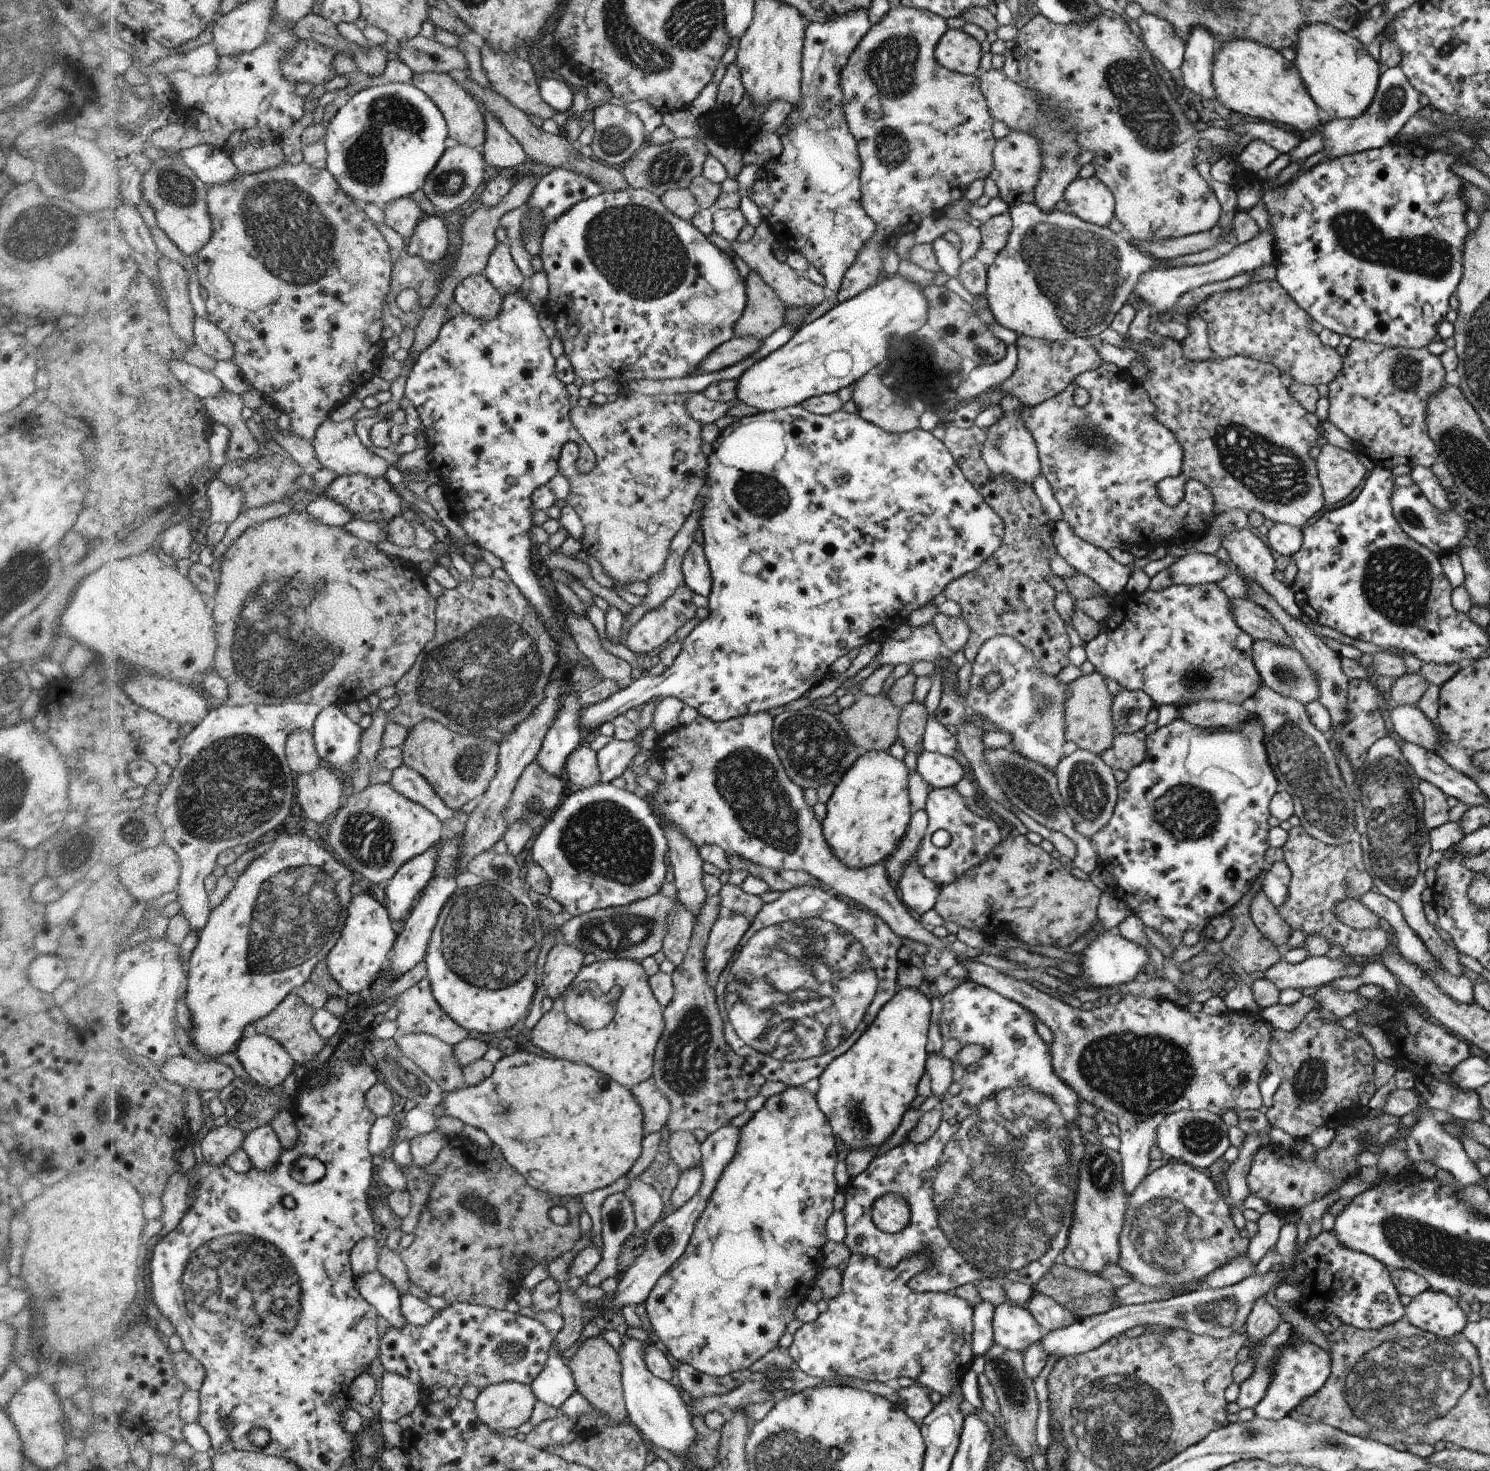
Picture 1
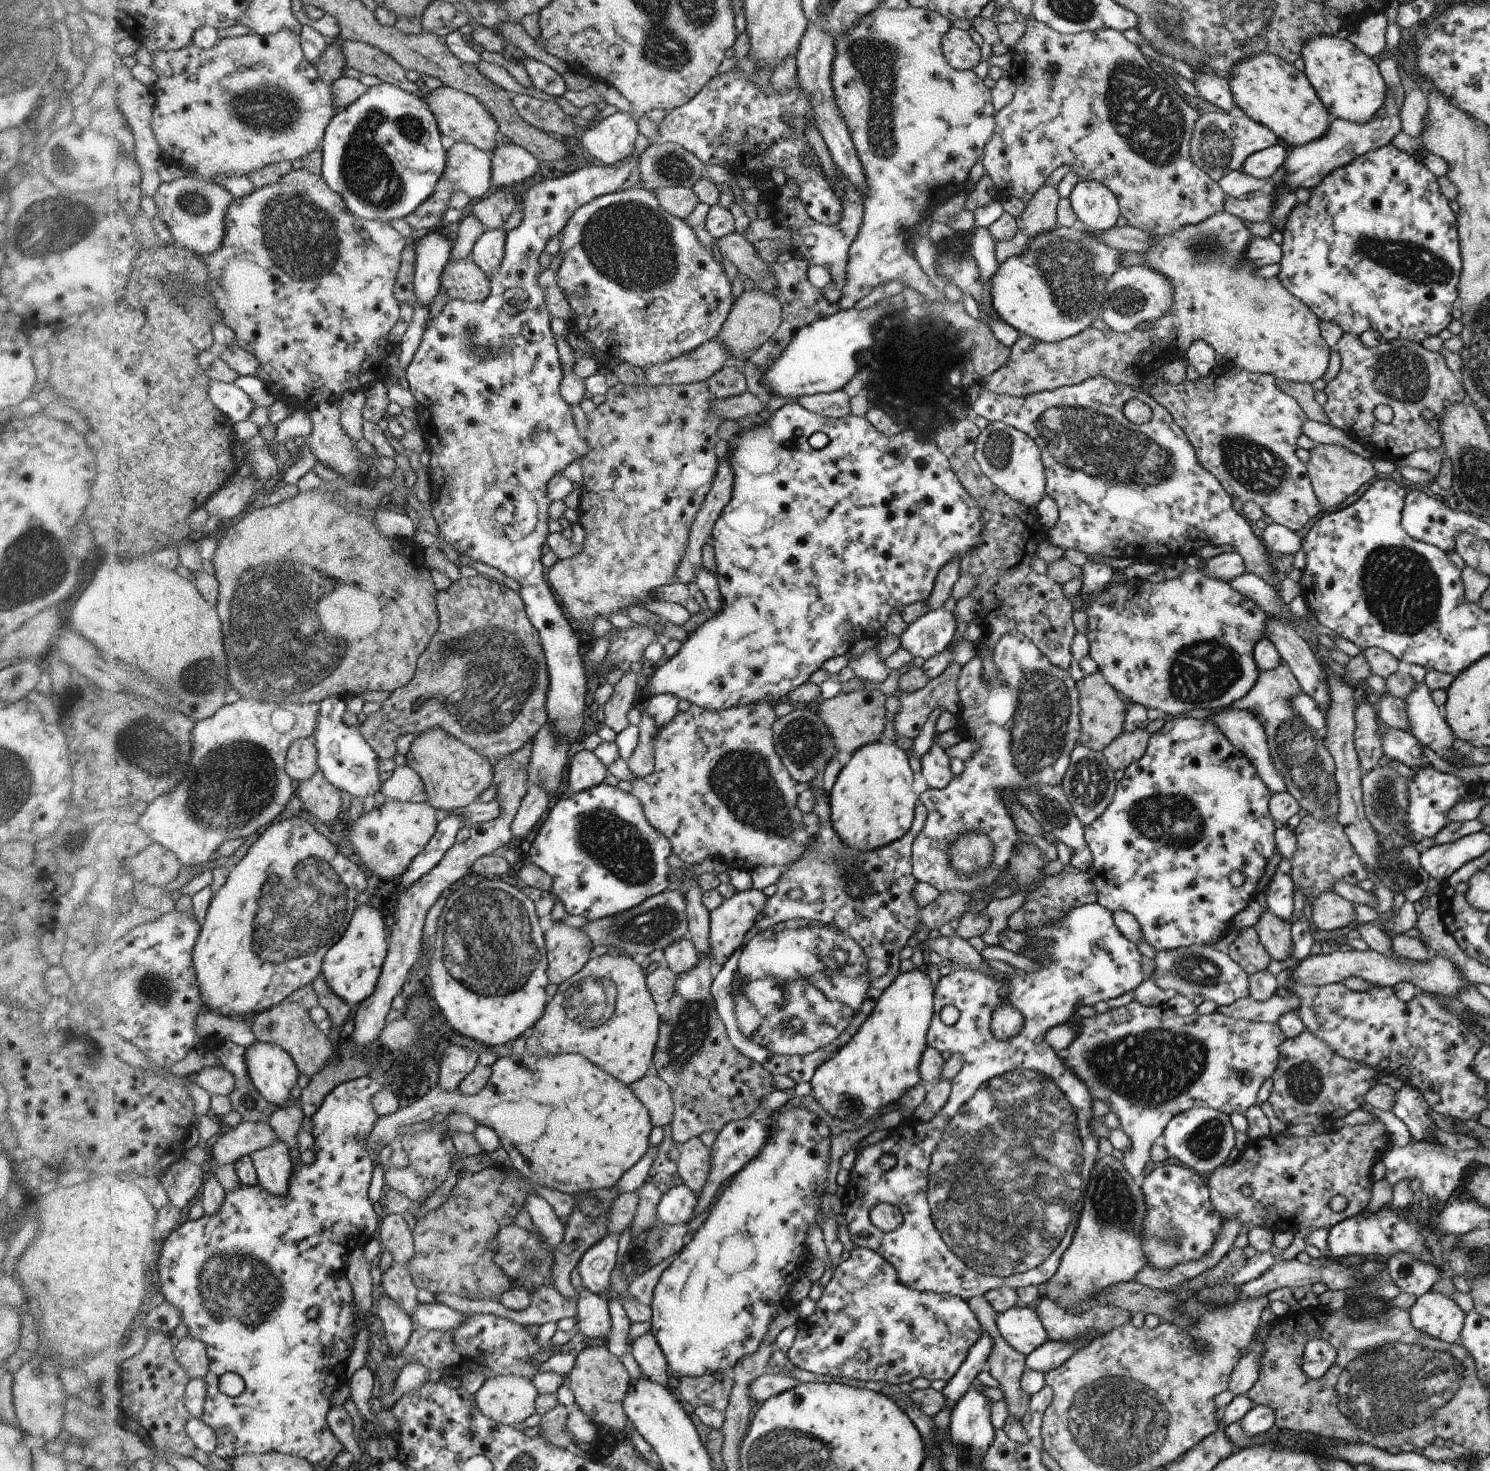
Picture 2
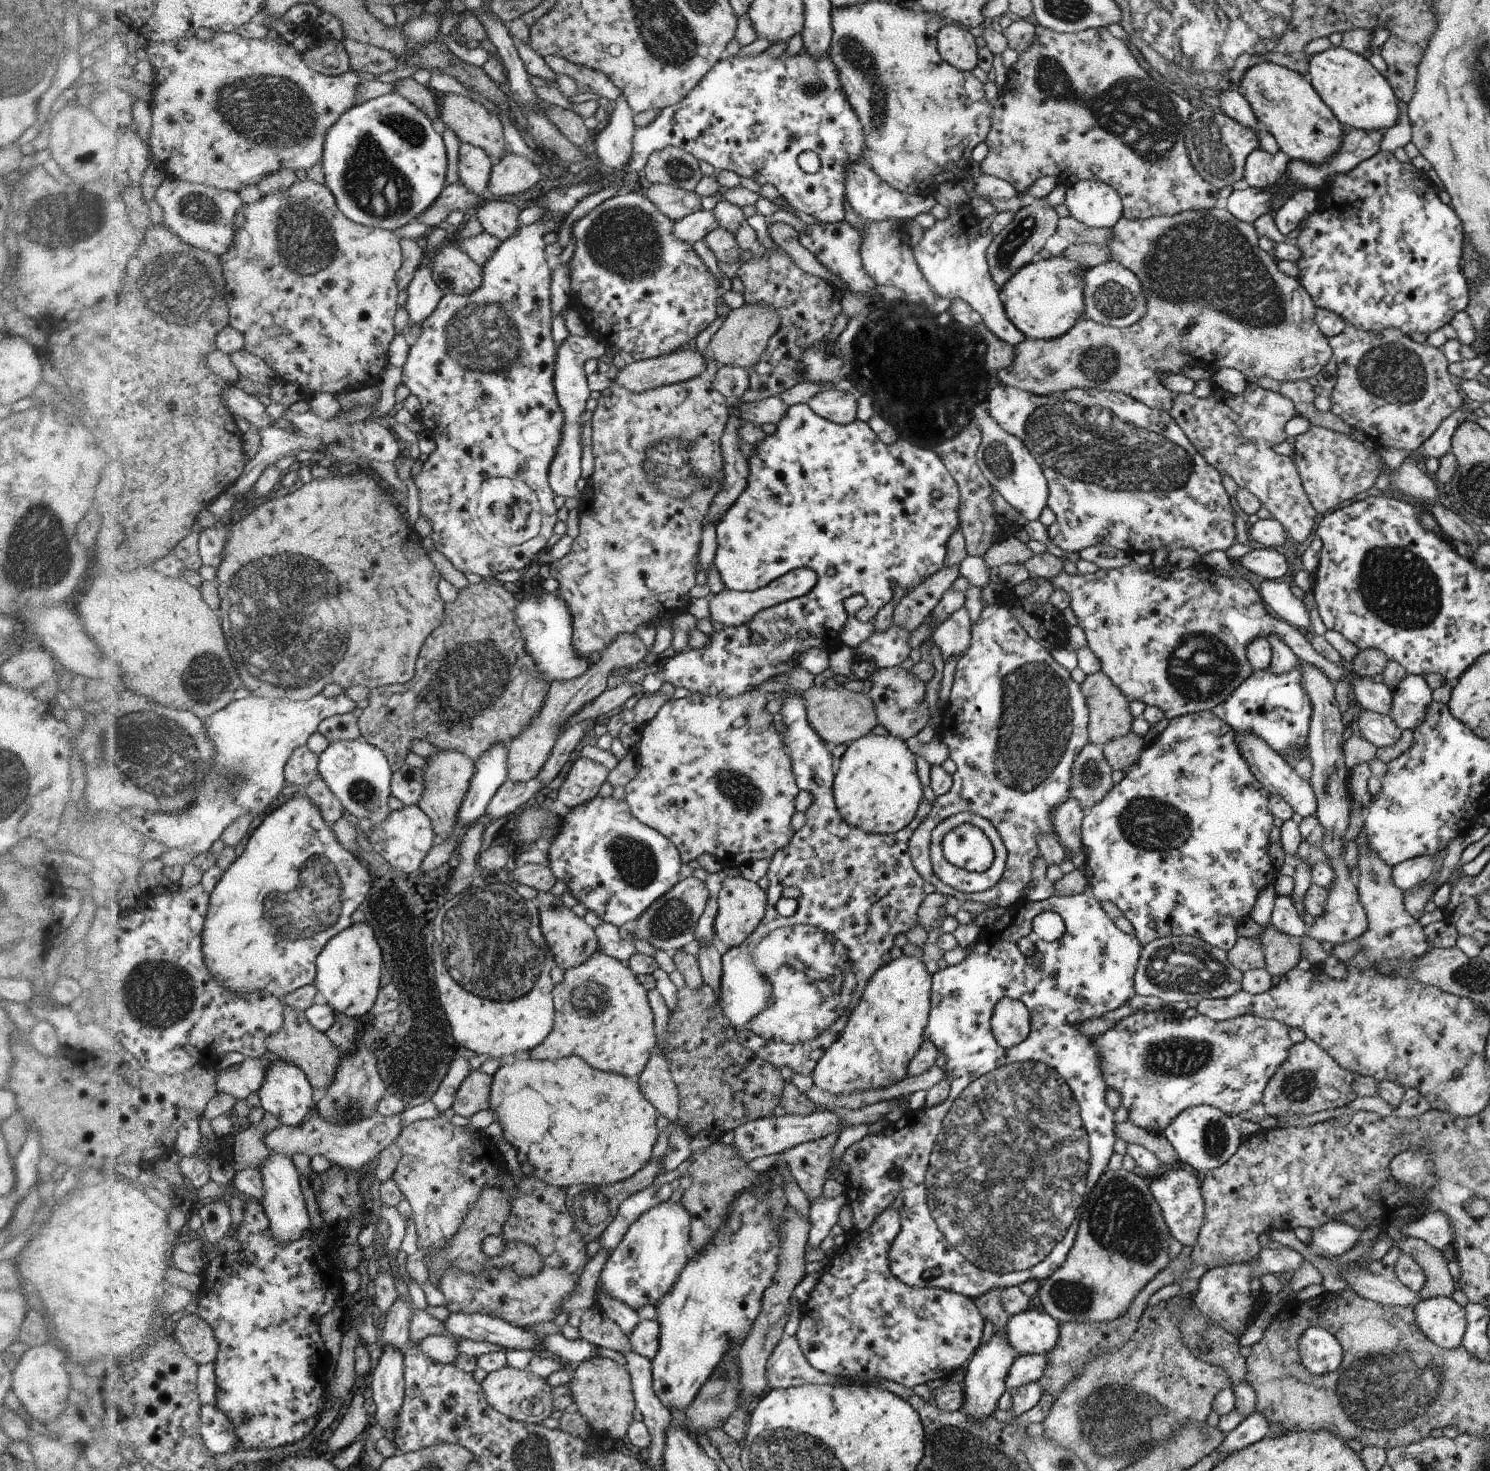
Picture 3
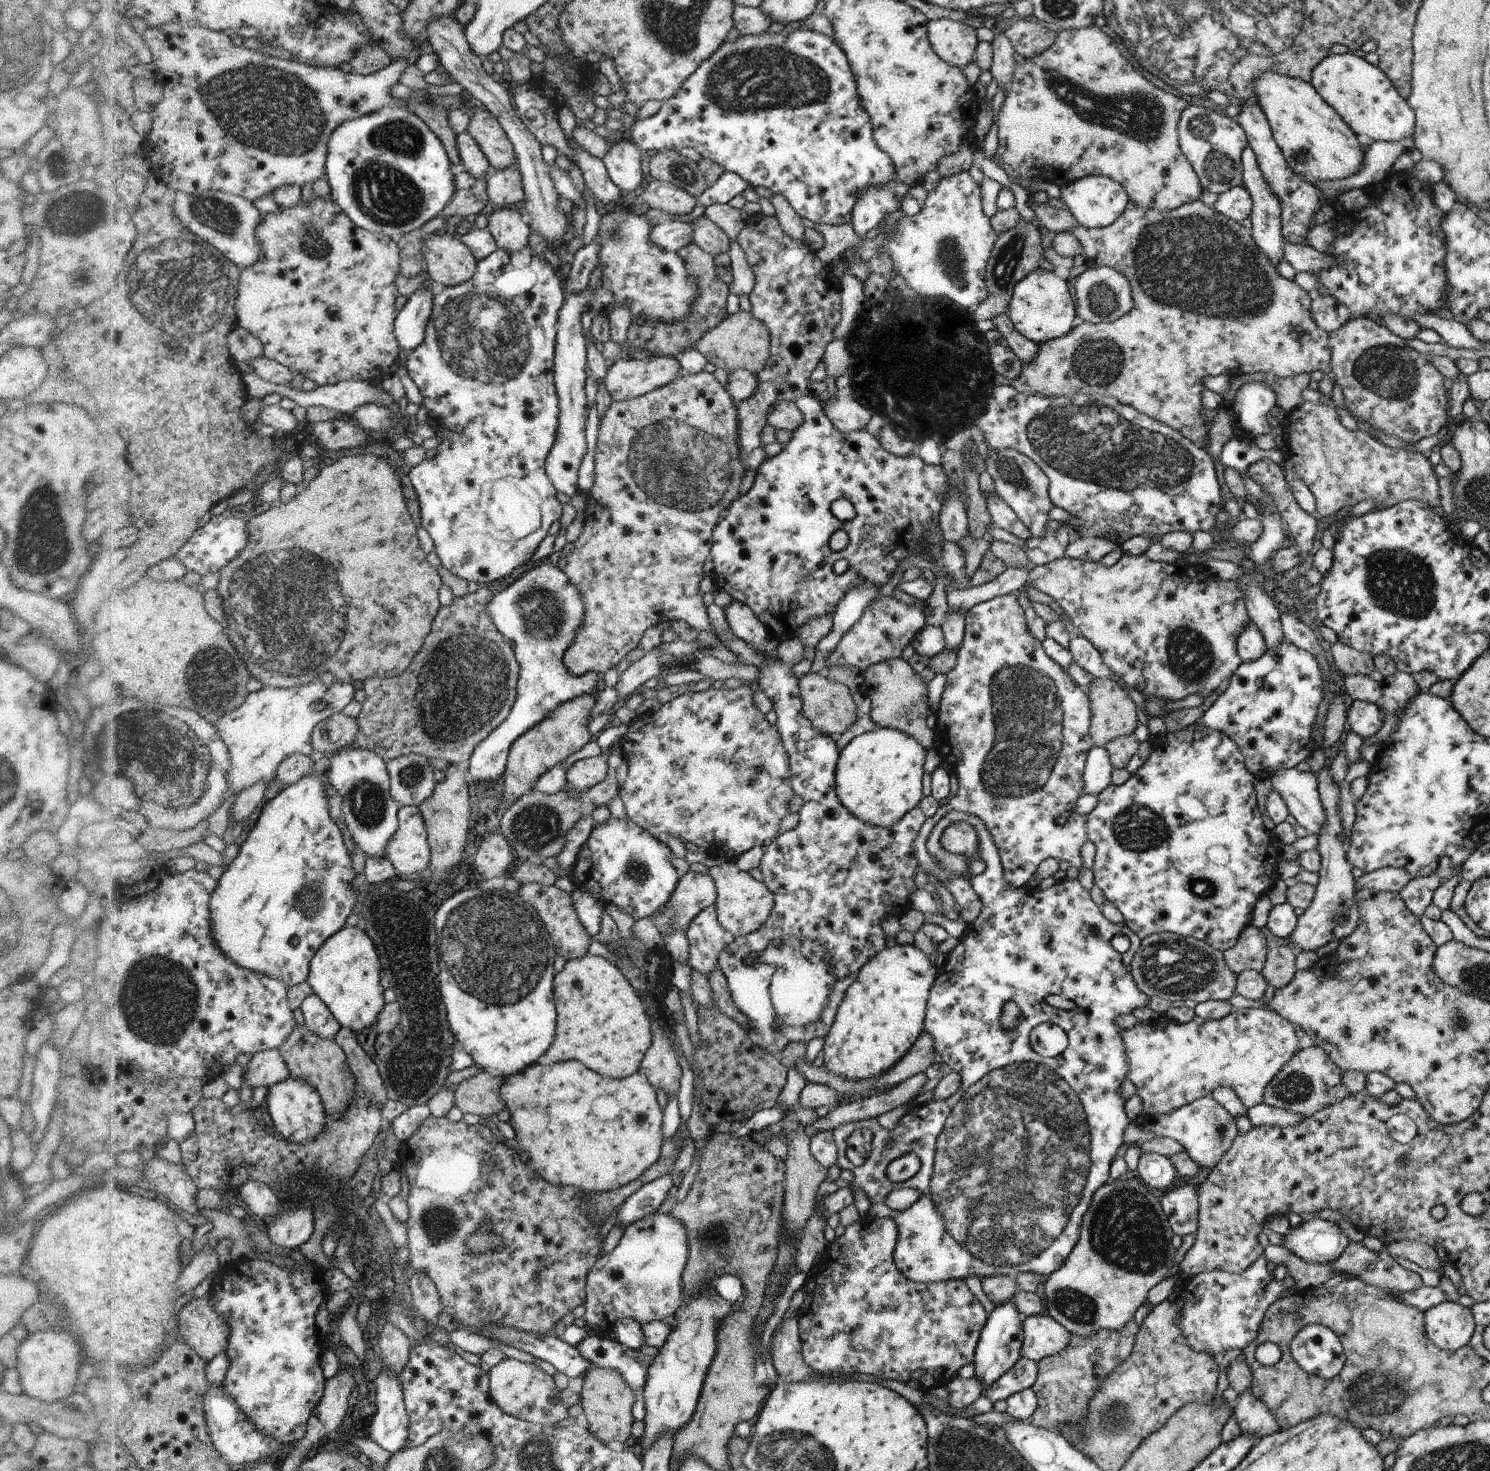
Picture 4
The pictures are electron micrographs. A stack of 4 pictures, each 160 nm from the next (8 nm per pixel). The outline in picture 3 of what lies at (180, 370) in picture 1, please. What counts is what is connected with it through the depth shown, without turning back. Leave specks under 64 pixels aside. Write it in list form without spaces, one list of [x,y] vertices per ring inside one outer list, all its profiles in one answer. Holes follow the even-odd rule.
[[[237,384],[231,385],[228,392],[224,394],[223,401],[231,408],[232,414],[244,417],[257,427],[266,428],[275,421],[268,414],[264,402]]]

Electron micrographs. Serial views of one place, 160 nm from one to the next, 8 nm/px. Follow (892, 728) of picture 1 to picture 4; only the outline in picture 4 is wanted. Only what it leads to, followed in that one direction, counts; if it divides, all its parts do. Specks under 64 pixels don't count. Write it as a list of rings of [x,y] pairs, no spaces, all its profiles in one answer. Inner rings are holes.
[[[824,673],[804,675],[800,680],[803,711],[822,732],[839,737],[857,722],[857,706],[850,690],[830,682]]]

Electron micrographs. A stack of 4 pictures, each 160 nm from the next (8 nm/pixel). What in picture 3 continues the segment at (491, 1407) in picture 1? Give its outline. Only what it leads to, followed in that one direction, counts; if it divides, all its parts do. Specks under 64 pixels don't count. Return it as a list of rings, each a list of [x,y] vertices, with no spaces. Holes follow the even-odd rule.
[[[506,1365],[500,1370],[487,1373],[481,1385],[489,1404],[512,1420],[540,1425],[542,1420],[554,1414],[552,1387],[546,1378],[528,1370],[528,1367],[521,1370]]]

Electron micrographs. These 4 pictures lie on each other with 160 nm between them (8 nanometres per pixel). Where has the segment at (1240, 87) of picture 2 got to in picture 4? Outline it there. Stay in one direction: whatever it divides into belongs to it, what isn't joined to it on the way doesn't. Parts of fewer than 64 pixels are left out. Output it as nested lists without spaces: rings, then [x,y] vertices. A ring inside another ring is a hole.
[[[1266,71],[1257,76],[1253,88],[1256,90],[1253,99],[1267,116],[1273,136],[1296,174],[1334,181],[1345,179],[1363,167],[1366,154],[1361,151],[1363,140],[1319,95],[1311,82]]]

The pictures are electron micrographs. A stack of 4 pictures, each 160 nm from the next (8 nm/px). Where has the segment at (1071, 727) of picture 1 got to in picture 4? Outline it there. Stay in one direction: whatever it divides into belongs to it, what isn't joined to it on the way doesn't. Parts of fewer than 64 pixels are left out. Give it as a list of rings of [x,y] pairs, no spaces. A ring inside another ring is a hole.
[[[1096,678],[1087,686],[1093,703],[1092,735],[1099,747],[1117,739],[1132,735],[1138,724],[1138,714],[1126,689],[1115,680]]]

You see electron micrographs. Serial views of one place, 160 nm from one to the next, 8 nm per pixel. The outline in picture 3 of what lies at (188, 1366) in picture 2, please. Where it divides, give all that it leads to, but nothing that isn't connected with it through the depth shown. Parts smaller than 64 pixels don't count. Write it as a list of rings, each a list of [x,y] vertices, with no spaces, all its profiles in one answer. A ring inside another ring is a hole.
[[[199,1313],[183,1317],[176,1333],[185,1351],[200,1365],[216,1363],[221,1351],[215,1328]]]

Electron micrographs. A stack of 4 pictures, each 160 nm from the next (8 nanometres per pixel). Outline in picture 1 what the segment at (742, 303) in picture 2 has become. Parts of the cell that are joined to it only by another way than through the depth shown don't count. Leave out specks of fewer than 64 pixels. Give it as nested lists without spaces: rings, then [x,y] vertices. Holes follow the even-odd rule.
[[[759,272],[748,273],[746,288],[748,302],[744,314],[737,320],[736,336],[755,336],[764,340],[784,326],[788,310]]]

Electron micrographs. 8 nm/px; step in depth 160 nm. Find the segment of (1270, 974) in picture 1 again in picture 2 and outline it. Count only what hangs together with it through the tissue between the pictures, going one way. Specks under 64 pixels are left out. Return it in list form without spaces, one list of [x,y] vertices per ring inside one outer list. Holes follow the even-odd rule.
[[[1335,948],[1330,954],[1308,955],[1302,961],[1300,960],[1300,964],[1291,970],[1288,980],[1292,983],[1319,987],[1320,985],[1343,983],[1350,977],[1361,978],[1370,985],[1378,987],[1393,987],[1398,982],[1411,982],[1417,991],[1426,991],[1444,998],[1452,996],[1455,1000],[1463,984],[1468,983],[1450,959],[1436,954],[1433,954],[1429,961],[1419,963],[1402,957],[1385,957],[1372,949],[1357,951]]]

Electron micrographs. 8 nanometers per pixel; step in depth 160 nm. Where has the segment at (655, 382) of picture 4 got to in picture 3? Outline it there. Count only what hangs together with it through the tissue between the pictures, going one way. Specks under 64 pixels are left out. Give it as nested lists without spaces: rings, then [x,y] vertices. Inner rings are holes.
[[[687,348],[641,361],[629,360],[613,382],[637,393],[681,383],[706,372],[705,357],[696,348]]]

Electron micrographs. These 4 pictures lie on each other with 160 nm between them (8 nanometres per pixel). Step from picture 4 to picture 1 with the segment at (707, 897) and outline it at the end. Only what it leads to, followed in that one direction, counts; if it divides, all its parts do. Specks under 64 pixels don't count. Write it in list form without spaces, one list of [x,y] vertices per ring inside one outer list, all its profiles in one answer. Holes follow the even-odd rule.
[[[658,893],[629,905],[594,909],[563,923],[558,931],[559,941],[578,947],[584,954],[594,954],[600,961],[632,959],[641,963],[660,950],[667,931],[667,914],[676,907],[673,896]]]

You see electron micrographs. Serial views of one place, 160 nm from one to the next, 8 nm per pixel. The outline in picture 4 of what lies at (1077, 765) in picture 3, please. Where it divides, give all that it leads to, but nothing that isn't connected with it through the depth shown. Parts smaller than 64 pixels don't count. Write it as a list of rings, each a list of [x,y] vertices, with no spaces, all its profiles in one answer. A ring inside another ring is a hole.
[[[1105,747],[1093,748],[1085,763],[1084,794],[1098,796],[1111,784],[1113,769]]]

